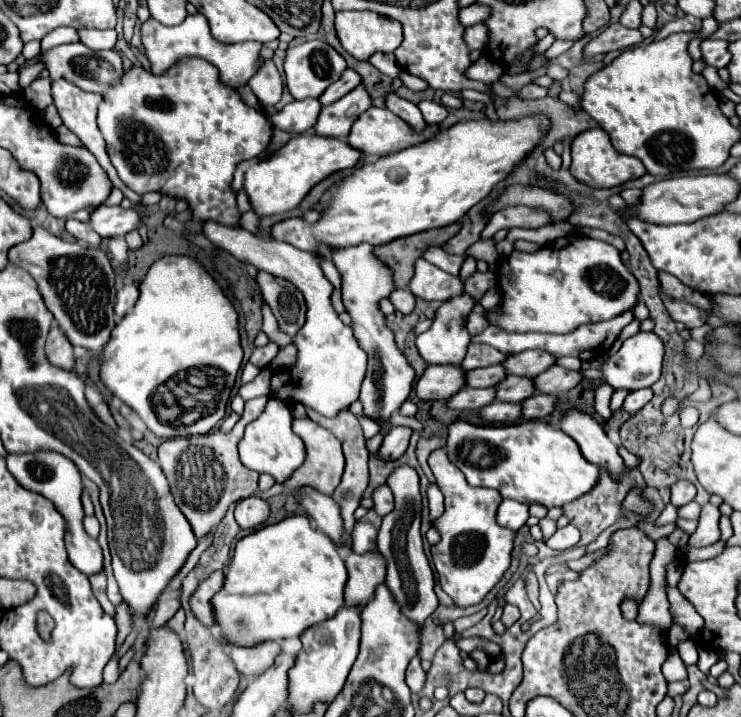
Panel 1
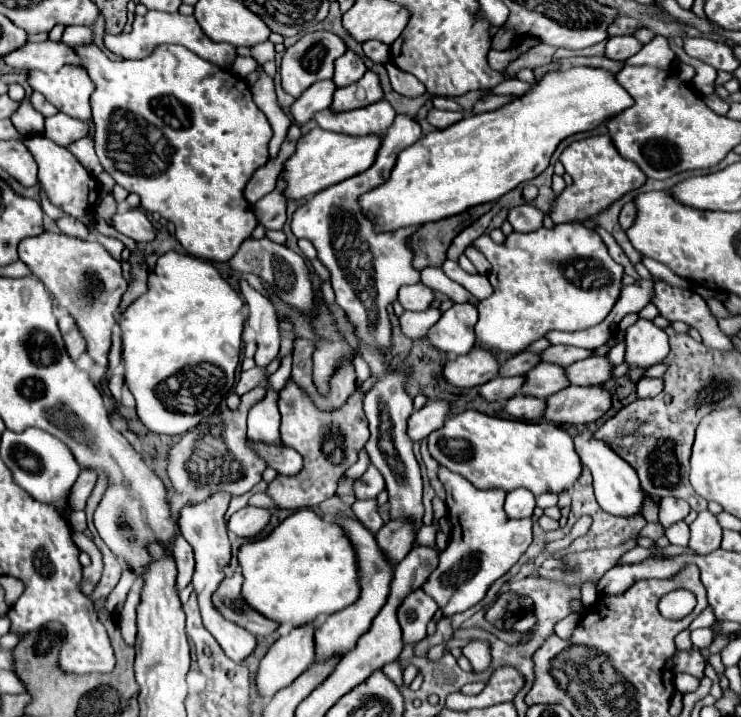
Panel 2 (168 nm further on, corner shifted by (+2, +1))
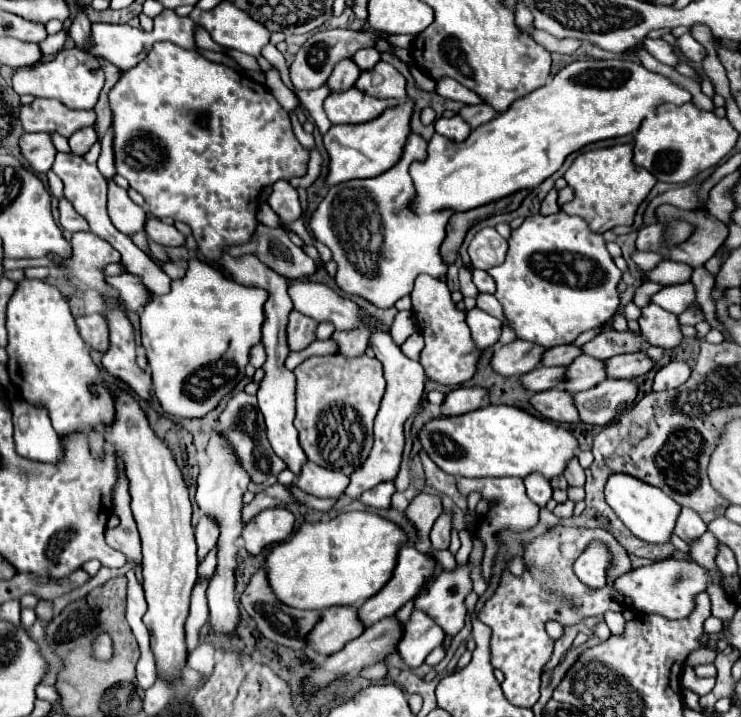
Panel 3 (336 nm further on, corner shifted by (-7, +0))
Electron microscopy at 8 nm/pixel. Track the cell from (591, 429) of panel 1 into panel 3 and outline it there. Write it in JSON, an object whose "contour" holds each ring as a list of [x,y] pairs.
{"contour":[[[611,476],[605,486],[605,498],[607,504],[613,508],[613,512],[623,520],[623,524],[641,540],[651,544],[667,544],[671,542],[671,534],[677,522],[677,516],[681,512],[681,506],[669,498],[665,492],[661,492],[655,486],[649,486],[645,482],[639,482],[631,476]]]}

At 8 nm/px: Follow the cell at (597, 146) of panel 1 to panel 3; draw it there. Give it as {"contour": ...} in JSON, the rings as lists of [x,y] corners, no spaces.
{"contour":[[[617,144],[611,148],[583,152],[575,158],[563,178],[575,192],[575,198],[567,202],[563,210],[571,216],[583,218],[589,230],[597,234],[603,234],[615,226],[631,226],[637,206],[647,198],[657,182],[651,172],[633,164],[633,144]]]}

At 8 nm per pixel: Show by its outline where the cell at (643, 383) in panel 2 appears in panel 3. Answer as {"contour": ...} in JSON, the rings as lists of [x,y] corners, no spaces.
{"contour":[[[669,362],[667,366],[663,366],[657,376],[655,376],[655,384],[653,390],[669,390],[669,388],[677,388],[681,386],[691,374],[691,368],[687,362]]]}

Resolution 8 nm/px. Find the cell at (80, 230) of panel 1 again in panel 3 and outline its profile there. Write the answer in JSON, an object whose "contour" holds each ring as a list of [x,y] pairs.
{"contour":[[[61,198],[61,200],[59,200],[59,214],[61,214],[61,216],[59,216],[59,222],[61,222],[61,226],[63,226],[65,230],[69,230],[69,232],[89,230],[85,218],[75,212],[75,208],[71,206],[71,202],[69,202],[67,198]]]}

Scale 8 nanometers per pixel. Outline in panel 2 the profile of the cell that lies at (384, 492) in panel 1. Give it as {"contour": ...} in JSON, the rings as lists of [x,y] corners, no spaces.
{"contour":[[[374,465],[368,467],[368,471],[354,483],[354,493],[358,499],[376,499],[378,493],[384,491],[384,477],[374,469]]]}

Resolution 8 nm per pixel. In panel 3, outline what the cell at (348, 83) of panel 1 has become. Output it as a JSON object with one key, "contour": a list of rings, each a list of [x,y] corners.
{"contour":[[[367,48],[367,50],[359,50],[353,58],[355,62],[359,62],[361,70],[369,70],[381,60],[381,52],[377,48]]]}

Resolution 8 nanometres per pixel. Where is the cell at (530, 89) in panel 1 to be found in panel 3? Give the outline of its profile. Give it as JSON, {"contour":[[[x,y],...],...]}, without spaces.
{"contour":[[[467,104],[457,114],[471,126],[471,130],[477,130],[479,126],[483,126],[495,118],[495,110],[487,108],[485,104],[475,104],[475,106]]]}

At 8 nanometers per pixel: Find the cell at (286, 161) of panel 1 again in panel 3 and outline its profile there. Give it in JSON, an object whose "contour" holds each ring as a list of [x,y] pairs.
{"contour":[[[405,98],[403,104],[387,108],[377,118],[363,122],[363,124],[339,124],[331,126],[331,130],[325,134],[323,144],[329,152],[329,176],[327,184],[341,184],[353,178],[373,178],[381,172],[395,166],[403,154],[403,146],[411,134],[409,122],[413,116],[415,102],[411,98]]]}

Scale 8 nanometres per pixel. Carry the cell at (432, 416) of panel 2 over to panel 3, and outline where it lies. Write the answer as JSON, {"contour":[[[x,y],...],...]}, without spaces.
{"contour":[[[457,388],[447,394],[441,408],[441,416],[457,416],[477,410],[487,398],[487,394],[489,392],[485,388]]]}

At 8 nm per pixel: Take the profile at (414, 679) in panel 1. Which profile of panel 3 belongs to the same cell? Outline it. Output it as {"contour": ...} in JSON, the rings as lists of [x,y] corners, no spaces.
{"contour":[[[379,662],[379,664],[373,664],[369,668],[359,670],[359,676],[361,678],[369,678],[369,680],[381,680],[385,676],[385,672],[387,672],[387,666],[383,662]]]}

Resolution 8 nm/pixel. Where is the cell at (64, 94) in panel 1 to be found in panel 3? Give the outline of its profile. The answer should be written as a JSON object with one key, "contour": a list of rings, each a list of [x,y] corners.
{"contour":[[[63,48],[55,58],[19,68],[13,76],[13,90],[17,94],[31,94],[35,98],[55,98],[73,110],[91,110],[97,104],[105,76],[97,58],[91,58],[79,48]]]}

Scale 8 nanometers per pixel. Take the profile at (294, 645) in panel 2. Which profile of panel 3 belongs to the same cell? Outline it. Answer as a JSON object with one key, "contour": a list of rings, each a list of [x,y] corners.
{"contour":[[[331,606],[323,610],[323,618],[307,636],[307,644],[313,652],[329,656],[351,638],[363,634],[363,630],[365,626],[359,622],[357,606]]]}

